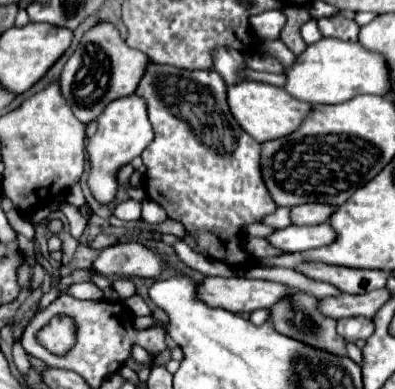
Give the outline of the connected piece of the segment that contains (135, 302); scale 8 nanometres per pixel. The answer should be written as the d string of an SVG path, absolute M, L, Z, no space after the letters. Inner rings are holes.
M133 294L133 296L127 298L123 304L127 306L127 310L129 310L133 316L149 316L149 314L151 314L149 306L145 304L145 300L143 300L139 294Z

